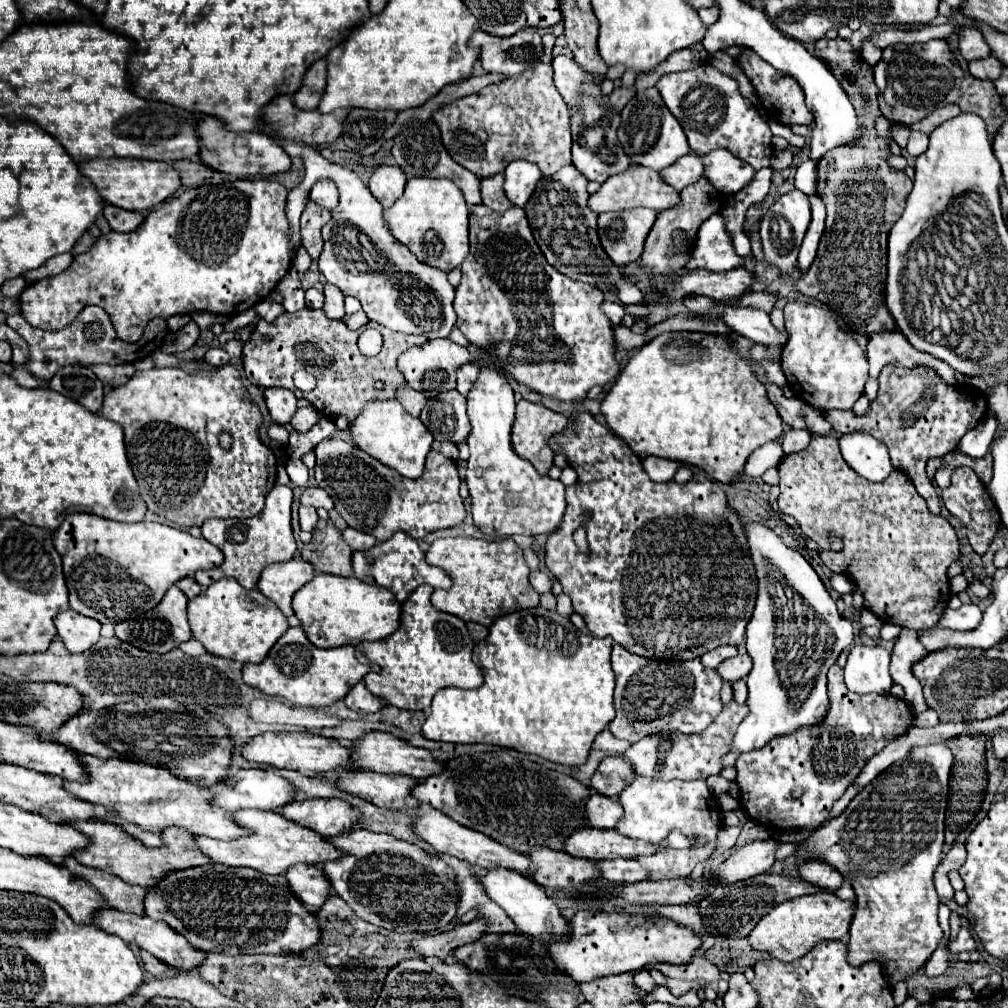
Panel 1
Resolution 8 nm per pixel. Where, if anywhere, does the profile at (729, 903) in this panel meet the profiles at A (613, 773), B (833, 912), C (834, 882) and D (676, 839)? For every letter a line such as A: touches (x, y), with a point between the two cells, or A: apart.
A: apart
B: touches (777, 905)
C: touches (811, 883)
D: apart

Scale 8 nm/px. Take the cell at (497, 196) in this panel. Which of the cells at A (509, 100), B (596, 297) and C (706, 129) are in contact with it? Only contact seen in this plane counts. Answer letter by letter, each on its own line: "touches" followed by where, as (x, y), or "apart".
A: touches (491, 175)
B: touches (494, 210)
C: apart

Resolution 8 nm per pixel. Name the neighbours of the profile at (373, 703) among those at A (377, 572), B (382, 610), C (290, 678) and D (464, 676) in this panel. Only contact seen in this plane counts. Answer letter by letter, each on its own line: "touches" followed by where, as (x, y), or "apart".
A: apart
B: apart
C: touches (352, 687)
D: touches (372, 692)

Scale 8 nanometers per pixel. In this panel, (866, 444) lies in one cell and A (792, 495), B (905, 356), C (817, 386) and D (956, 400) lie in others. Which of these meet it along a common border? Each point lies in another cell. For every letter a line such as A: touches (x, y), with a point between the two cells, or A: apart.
A: touches (854, 469)
B: apart
C: apart
D: touches (876, 439)

